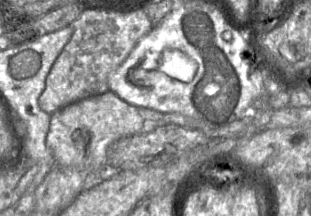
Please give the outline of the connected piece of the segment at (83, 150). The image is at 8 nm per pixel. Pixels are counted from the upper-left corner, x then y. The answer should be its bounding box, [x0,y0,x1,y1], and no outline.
[47,90,145,173]

